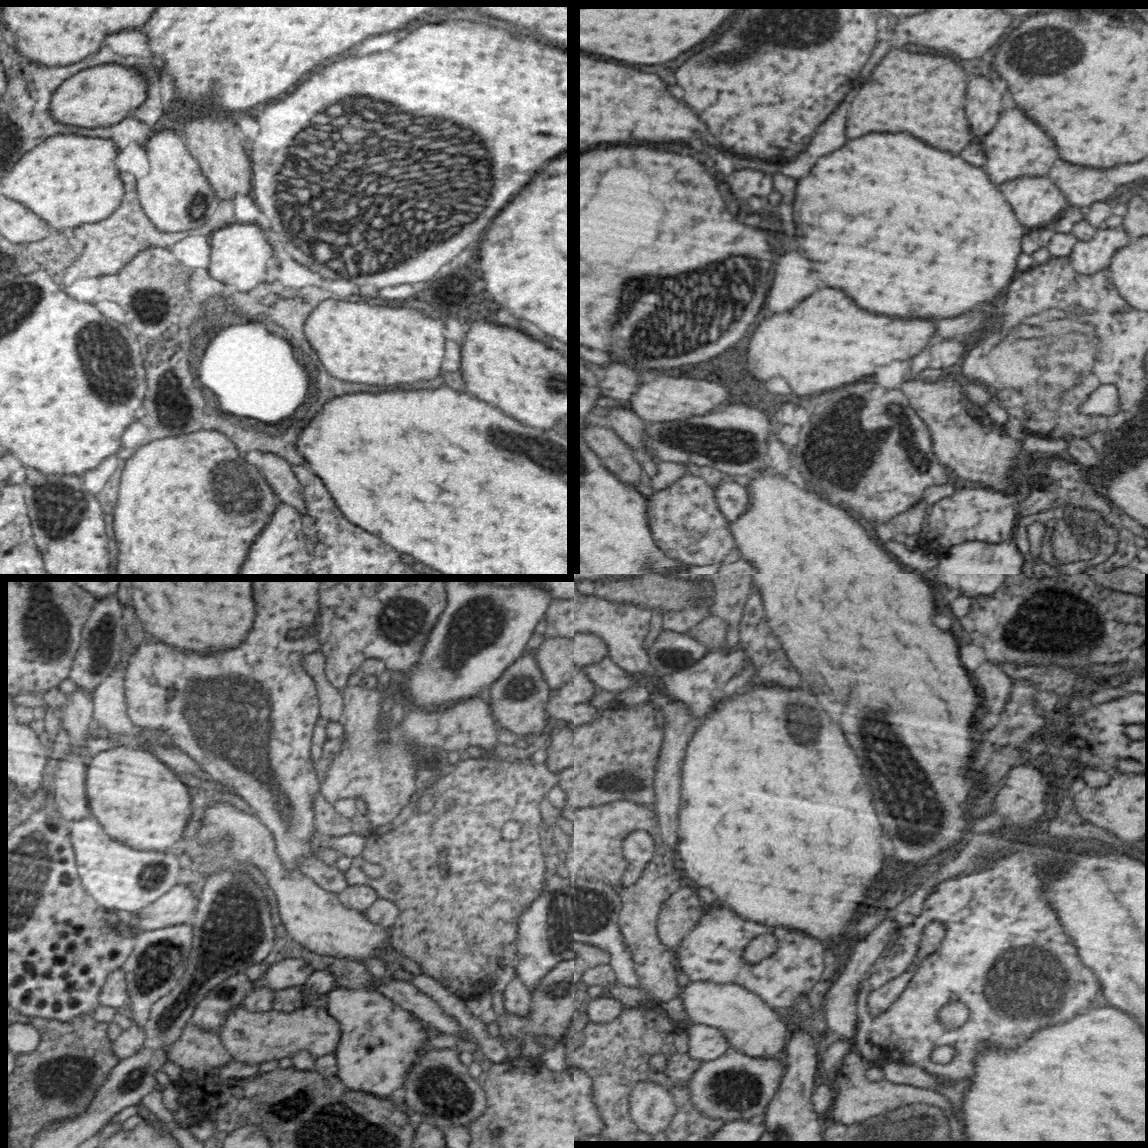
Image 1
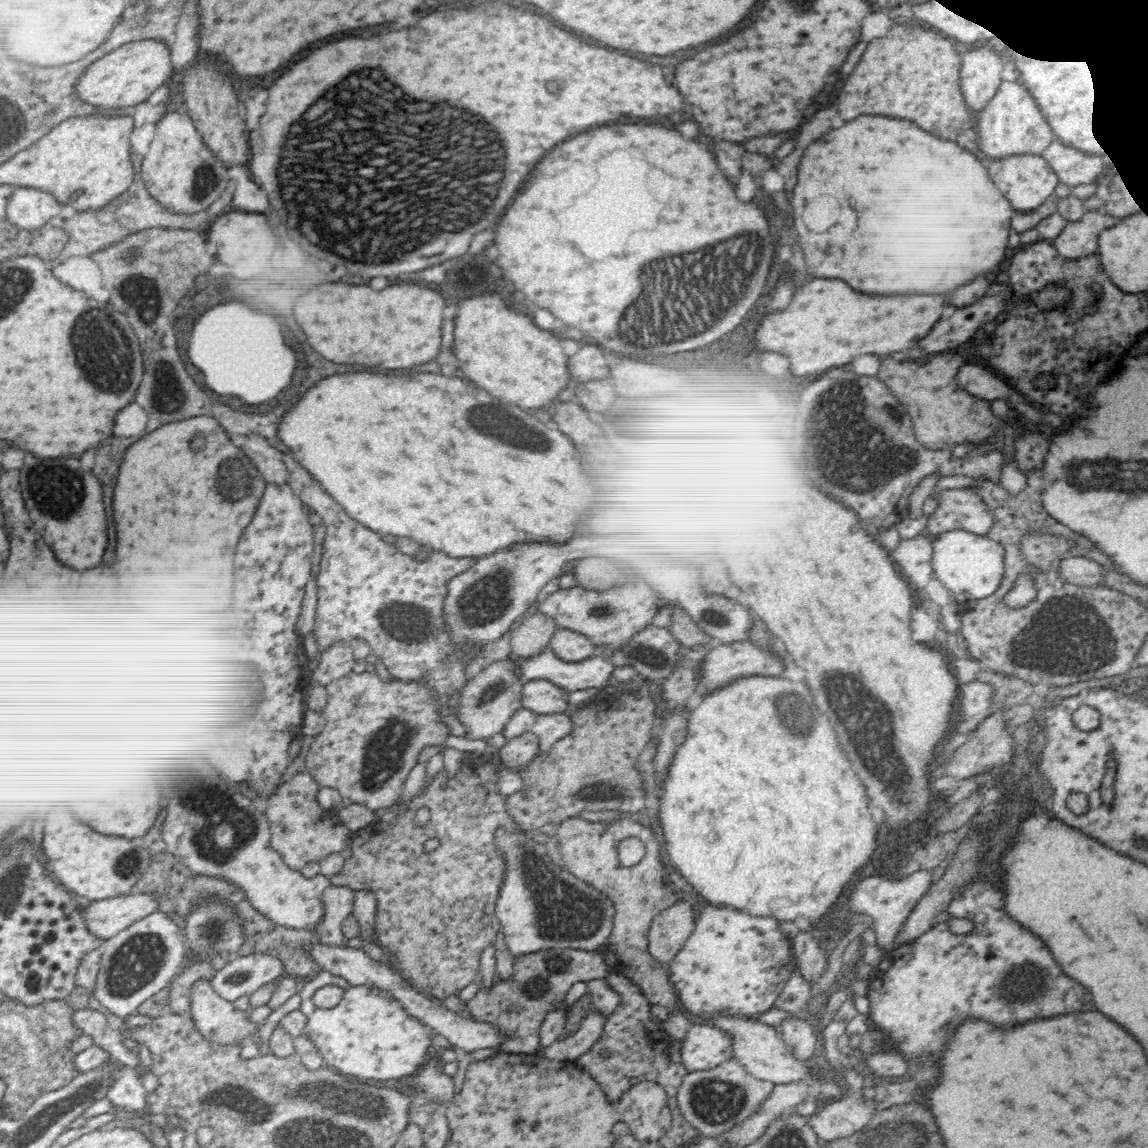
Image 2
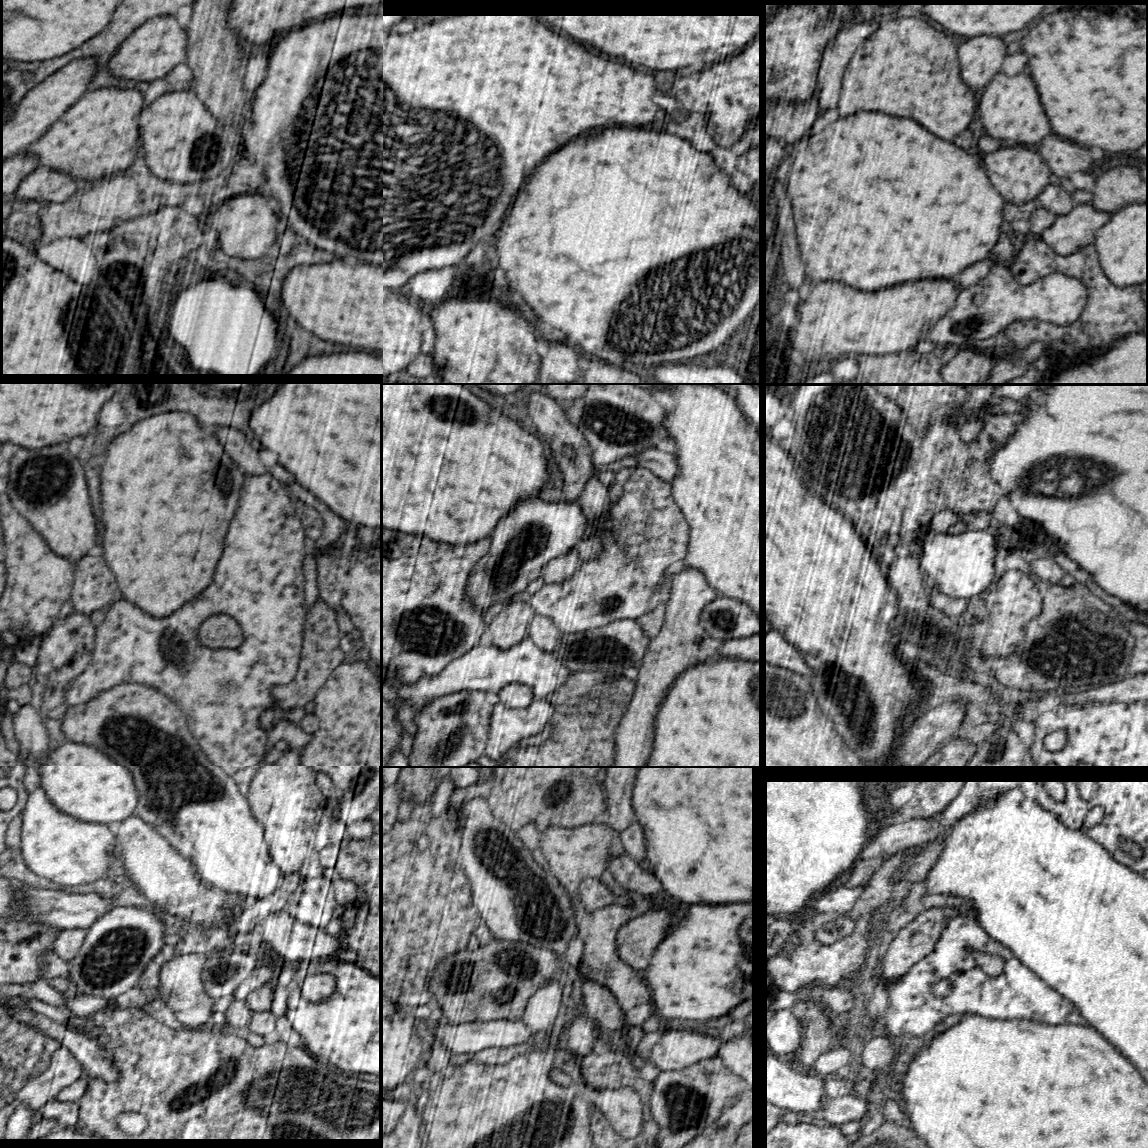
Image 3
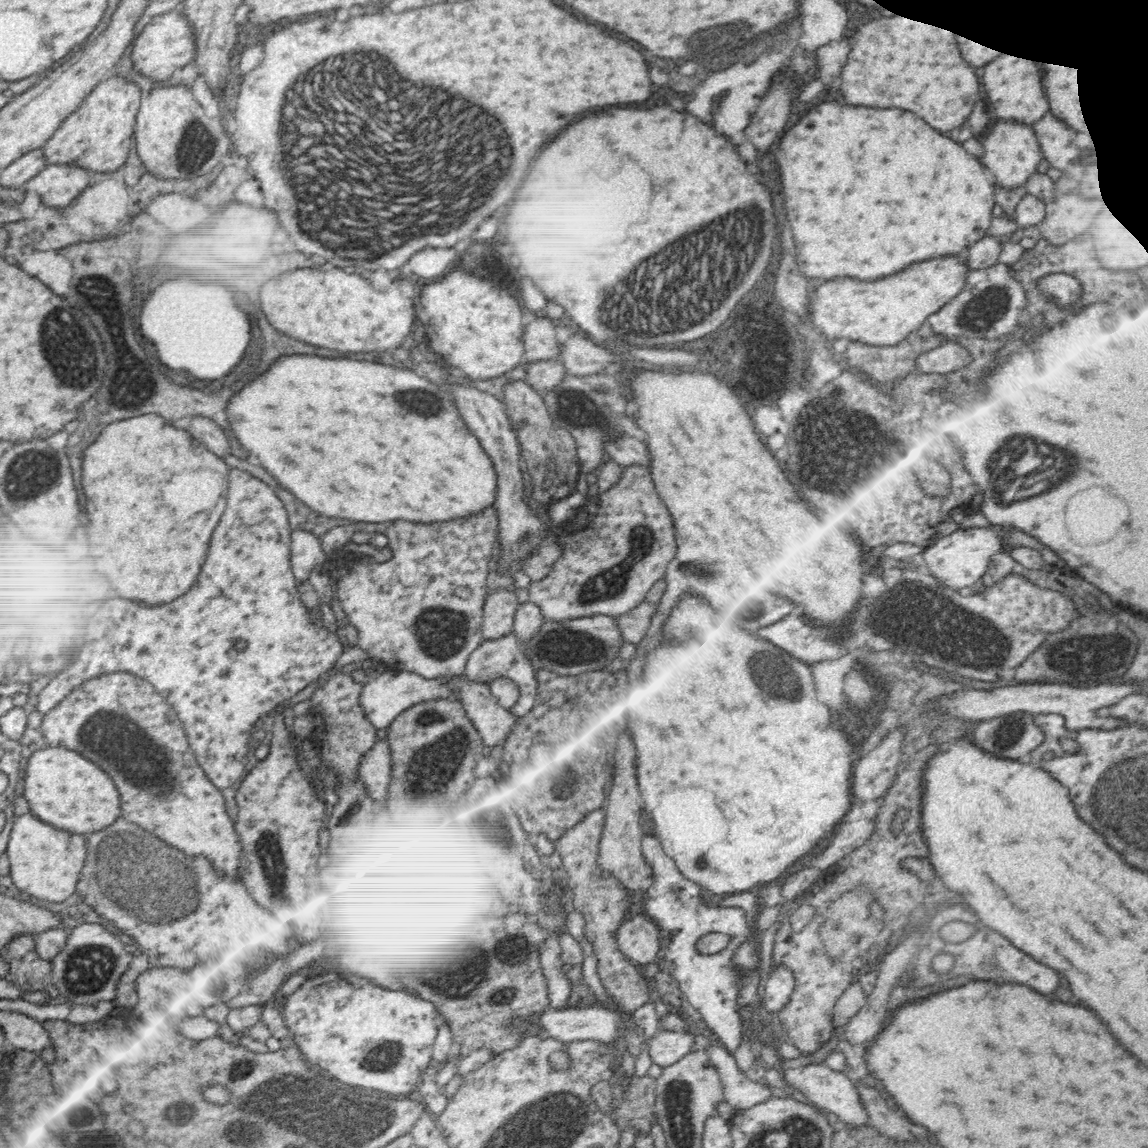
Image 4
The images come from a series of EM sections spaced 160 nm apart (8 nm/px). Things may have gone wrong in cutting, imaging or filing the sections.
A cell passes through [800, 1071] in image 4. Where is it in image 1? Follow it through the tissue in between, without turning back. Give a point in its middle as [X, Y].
[752, 1028]

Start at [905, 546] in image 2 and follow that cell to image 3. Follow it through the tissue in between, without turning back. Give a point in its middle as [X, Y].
[1011, 603]

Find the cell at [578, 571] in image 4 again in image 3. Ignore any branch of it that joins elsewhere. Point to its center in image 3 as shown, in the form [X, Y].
[644, 533]

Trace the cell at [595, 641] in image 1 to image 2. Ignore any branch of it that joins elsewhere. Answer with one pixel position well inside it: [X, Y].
[569, 645]

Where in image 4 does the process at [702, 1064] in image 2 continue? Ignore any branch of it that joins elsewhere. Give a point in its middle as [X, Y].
[666, 1048]

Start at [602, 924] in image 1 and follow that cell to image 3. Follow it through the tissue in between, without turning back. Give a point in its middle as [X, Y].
[517, 901]

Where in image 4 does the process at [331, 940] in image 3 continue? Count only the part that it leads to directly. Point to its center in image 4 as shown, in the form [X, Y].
[176, 908]

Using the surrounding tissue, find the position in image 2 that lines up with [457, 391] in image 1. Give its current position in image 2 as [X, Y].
[464, 384]

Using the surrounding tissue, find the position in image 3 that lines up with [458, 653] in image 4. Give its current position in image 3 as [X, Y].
[456, 651]

